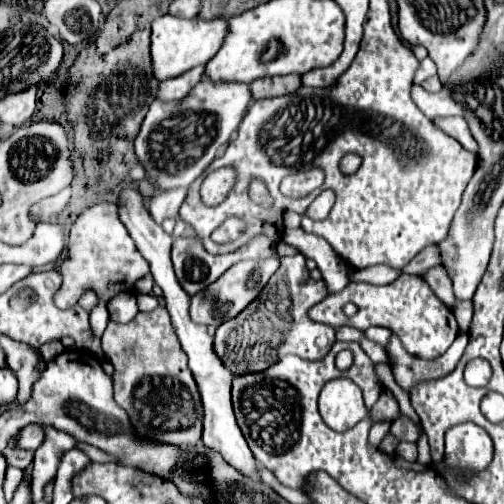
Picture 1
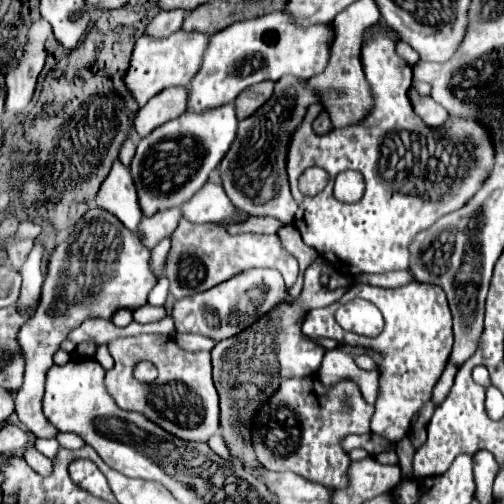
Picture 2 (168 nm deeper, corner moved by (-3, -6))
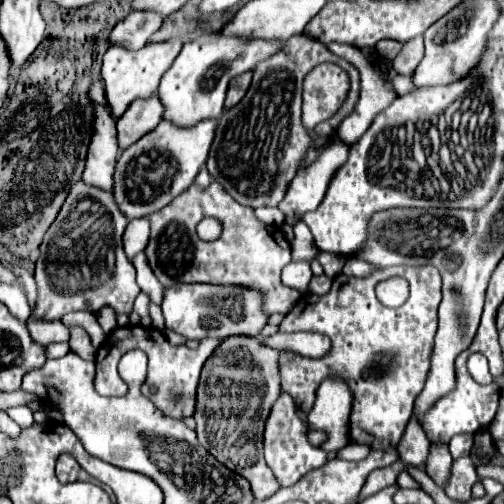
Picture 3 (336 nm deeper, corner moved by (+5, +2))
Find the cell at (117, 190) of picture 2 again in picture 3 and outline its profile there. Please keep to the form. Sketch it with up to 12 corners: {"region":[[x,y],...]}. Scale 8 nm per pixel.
{"region":[[96,104],[96,136],[82,180],[114,190],[116,122]]}

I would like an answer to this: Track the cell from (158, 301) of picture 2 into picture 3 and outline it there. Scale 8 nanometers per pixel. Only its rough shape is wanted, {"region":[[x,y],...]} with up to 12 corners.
{"region":[[144,292],[138,294],[134,310],[142,316],[142,326],[150,326],[148,298]]}

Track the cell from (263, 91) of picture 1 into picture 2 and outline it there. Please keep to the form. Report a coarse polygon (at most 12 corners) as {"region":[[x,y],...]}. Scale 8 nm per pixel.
{"region":[[274,82],[248,86],[234,100],[238,120],[272,96]]}

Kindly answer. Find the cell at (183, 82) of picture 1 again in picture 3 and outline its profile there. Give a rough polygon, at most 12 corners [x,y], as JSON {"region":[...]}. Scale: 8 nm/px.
{"region":[[140,98],[118,118],[118,146],[126,150],[154,130],[164,104]]}

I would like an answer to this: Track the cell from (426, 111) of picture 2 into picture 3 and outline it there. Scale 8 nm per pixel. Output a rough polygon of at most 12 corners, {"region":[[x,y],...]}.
{"region":[[396,76],[392,86],[398,96],[418,90],[412,78]]}

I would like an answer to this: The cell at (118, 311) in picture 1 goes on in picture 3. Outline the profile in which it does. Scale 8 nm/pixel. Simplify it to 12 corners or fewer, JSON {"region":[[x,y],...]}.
{"region":[[112,308],[98,312],[98,324],[108,334],[116,328],[116,312]]}

